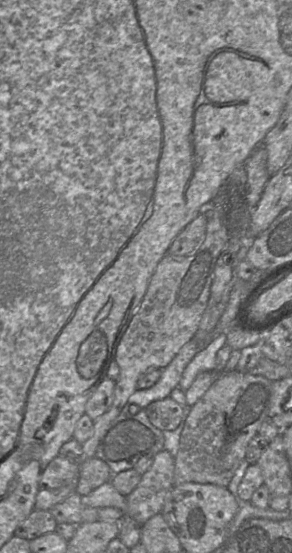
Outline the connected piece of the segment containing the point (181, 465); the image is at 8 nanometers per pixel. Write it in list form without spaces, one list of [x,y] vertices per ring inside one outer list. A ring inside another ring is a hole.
[[[238,370],[221,371],[215,382],[190,408],[175,456],[174,486],[193,482],[227,487],[245,459],[250,440],[258,434],[261,423],[268,416],[272,393],[273,381],[261,375],[251,375]]]

